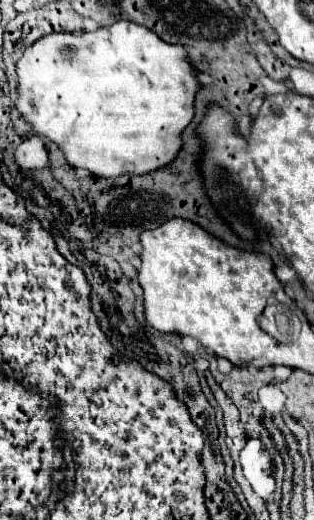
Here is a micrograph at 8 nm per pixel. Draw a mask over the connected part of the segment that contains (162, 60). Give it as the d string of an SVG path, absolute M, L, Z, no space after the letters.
M118 20L110 26L98 28L94 32L82 32L82 34L68 34L68 32L56 34L56 32L52 32L52 34L46 34L24 50L22 58L16 64L16 74L18 74L16 108L22 114L22 118L32 126L32 132L36 132L40 136L46 136L54 144L58 144L64 152L66 162L72 168L84 168L90 174L100 176L100 178L116 178L116 176L122 176L122 174L148 174L152 170L158 170L158 168L170 164L172 158L176 156L176 152L182 146L180 134L190 124L190 120L194 116L194 94L200 88L198 80L192 74L192 66L186 60L186 52L182 50L182 46L166 44L152 30L148 30L140 24L132 24L128 20Z

